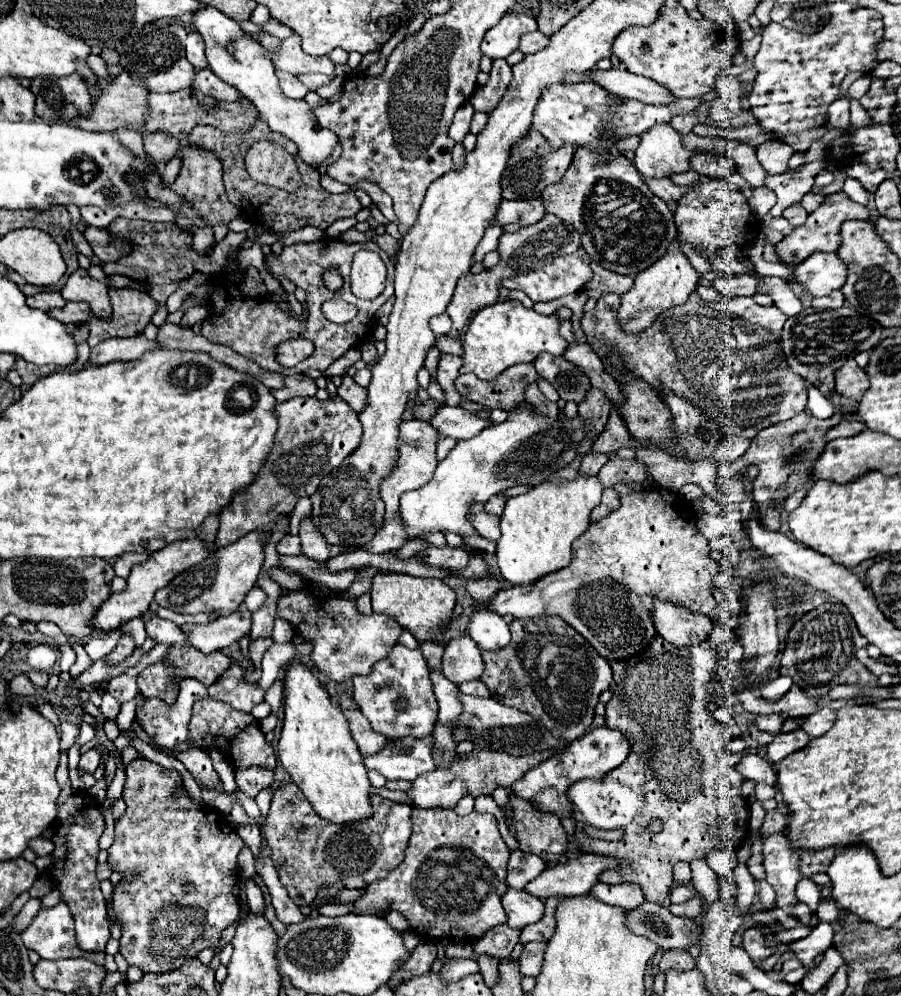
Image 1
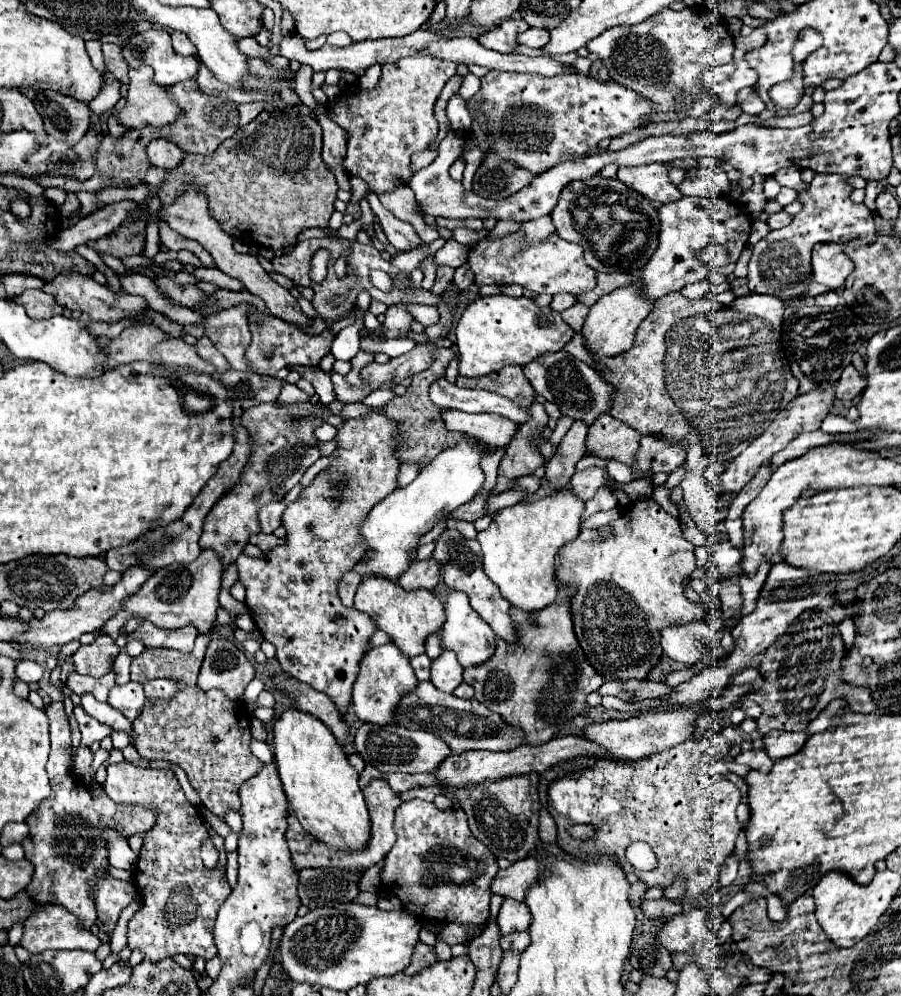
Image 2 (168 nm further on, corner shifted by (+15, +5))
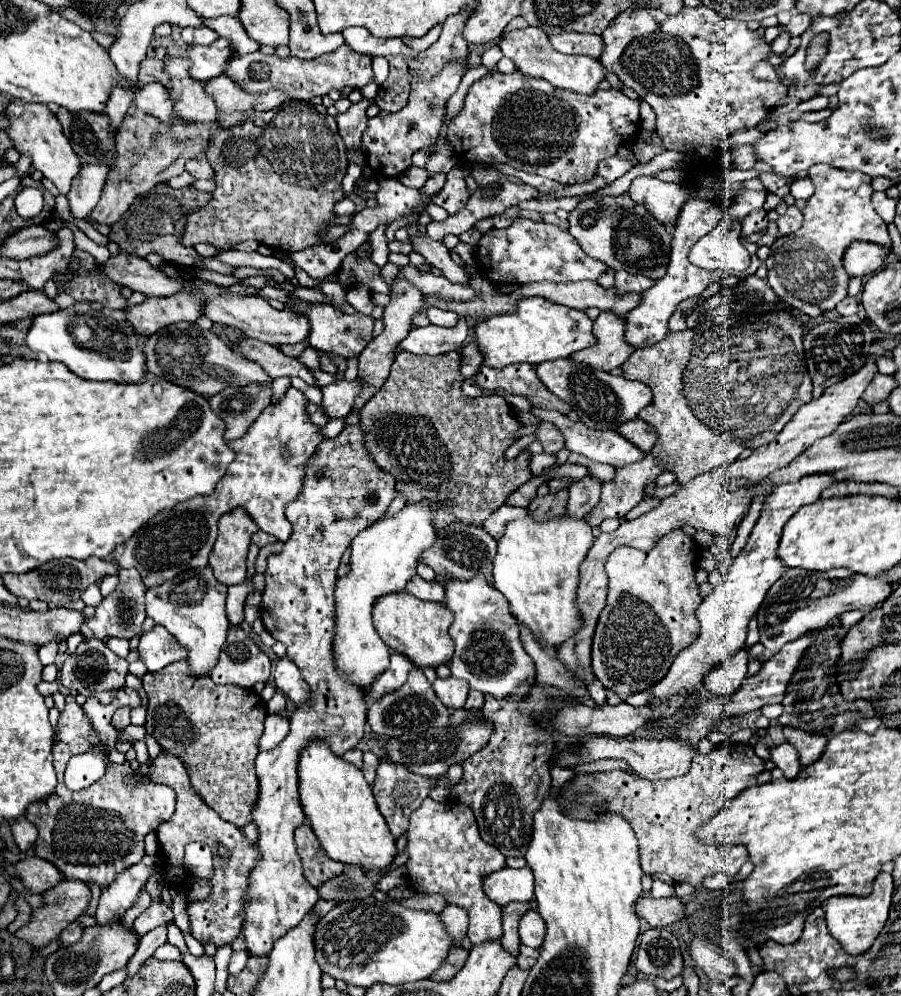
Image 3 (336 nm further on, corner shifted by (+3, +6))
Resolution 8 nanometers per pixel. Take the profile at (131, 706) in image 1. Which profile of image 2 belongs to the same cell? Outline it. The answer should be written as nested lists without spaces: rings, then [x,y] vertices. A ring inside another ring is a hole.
[[[121,649],[115,665],[113,665],[113,671],[115,671],[115,683],[117,685],[125,685],[129,681],[129,667],[131,667],[131,657]]]

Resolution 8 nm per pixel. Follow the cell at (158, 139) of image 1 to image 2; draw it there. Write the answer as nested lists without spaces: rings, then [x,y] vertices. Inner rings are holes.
[[[157,139],[155,143],[149,143],[147,155],[151,159],[151,165],[163,169],[175,169],[183,161],[183,151],[165,139]]]

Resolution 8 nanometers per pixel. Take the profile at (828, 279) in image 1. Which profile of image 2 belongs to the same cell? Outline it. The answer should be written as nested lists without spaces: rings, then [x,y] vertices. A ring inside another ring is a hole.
[[[821,243],[813,249],[813,281],[815,283],[825,283],[831,289],[843,287],[845,279],[853,273],[853,261],[847,257],[843,247],[839,243]]]

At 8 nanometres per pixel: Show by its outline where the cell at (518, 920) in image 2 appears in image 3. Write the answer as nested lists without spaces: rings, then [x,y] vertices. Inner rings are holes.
[[[527,910],[527,914],[521,916],[519,936],[521,936],[521,942],[525,946],[531,946],[531,948],[539,948],[541,946],[543,936],[545,936],[545,922],[537,914],[537,910]]]

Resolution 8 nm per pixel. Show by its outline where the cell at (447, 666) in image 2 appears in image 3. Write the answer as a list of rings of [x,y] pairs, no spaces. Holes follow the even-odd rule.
[[[453,676],[437,678],[433,682],[433,690],[435,690],[435,694],[439,696],[439,700],[445,706],[461,708],[465,704],[465,698],[467,698],[467,692],[469,692],[469,684],[465,680],[453,678]]]

